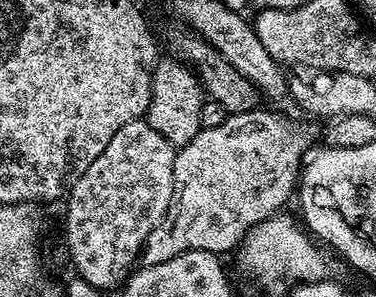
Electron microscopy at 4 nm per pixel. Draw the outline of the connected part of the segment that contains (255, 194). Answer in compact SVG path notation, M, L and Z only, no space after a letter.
M257 108L248 112L227 115L226 120L222 122L222 132L220 134L222 134L222 140L196 140L192 138L187 144L181 145L175 151L172 198L164 218L154 227L152 234L148 234L146 244L142 247L140 260L143 265L168 262L168 258L176 258L176 254L184 254L188 250L204 250L205 252L223 254L222 252L228 251L229 248L234 247L235 249L246 232L253 228L255 224L265 220L267 216L273 215L279 209L277 208L278 204L284 203L289 196L291 199L292 193L300 180L300 169L304 163L302 151L306 148L306 136L298 127L293 127L284 117L274 112L270 113L264 110L264 108Z

